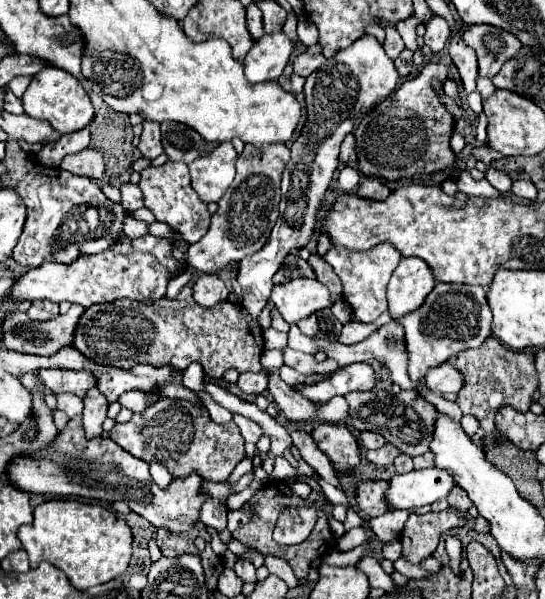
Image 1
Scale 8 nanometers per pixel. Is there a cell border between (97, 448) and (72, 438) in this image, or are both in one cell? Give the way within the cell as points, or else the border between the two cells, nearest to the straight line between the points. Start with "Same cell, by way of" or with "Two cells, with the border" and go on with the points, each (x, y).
Same cell, by way of (79, 453)

